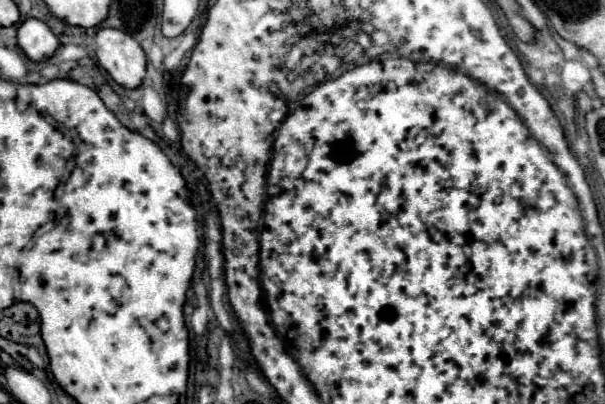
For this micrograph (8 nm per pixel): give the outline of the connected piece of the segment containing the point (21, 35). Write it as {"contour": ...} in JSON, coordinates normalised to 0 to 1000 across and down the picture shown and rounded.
{"contour":[[[58,42],[35,52],[28,72],[28,106],[51,151],[74,151],[98,116],[98,101],[88,77],[68,47]]]}

